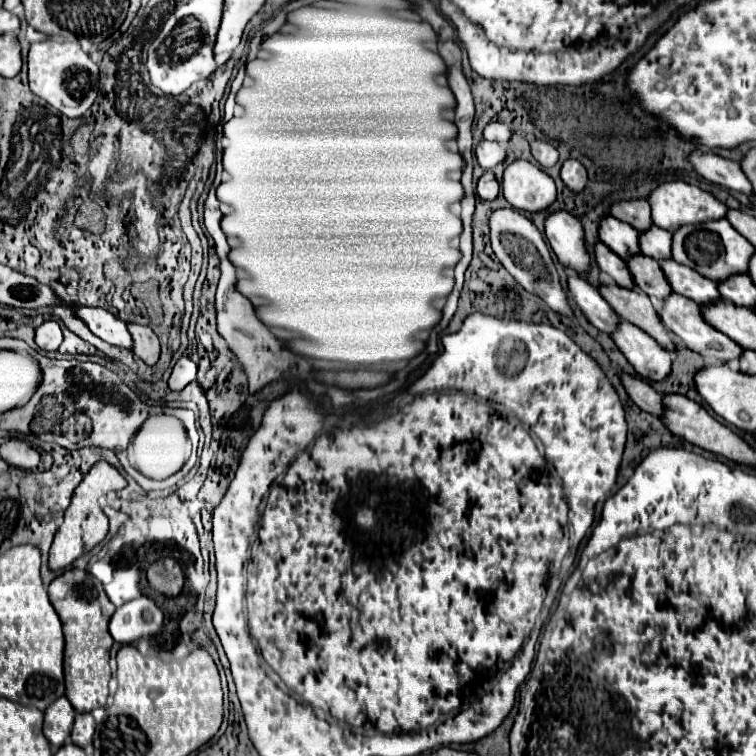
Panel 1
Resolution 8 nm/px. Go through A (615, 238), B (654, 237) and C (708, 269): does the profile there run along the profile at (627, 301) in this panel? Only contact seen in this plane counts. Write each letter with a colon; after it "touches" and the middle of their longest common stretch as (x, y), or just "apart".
A: apart
B: apart
C: apart

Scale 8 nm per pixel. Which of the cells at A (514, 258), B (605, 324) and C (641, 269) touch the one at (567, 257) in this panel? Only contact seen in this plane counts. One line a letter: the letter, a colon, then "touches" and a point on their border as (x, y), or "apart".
A: touches (547, 243)
B: touches (574, 272)
C: apart

